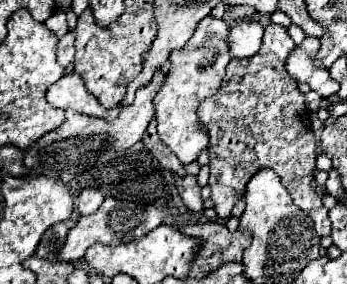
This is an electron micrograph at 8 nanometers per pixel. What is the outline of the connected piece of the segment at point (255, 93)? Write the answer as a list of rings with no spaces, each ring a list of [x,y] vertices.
[[[270,23],[264,31],[262,47],[256,55],[246,59],[232,59],[218,93],[198,107],[198,119],[210,135],[210,199],[220,217],[228,217],[234,201],[244,195],[250,173],[258,167],[268,167],[282,179],[282,185],[292,195],[294,203],[304,209],[318,235],[330,235],[328,209],[322,205],[320,195],[310,187],[312,171],[316,169],[316,137],[310,125],[310,111],[298,83],[286,73],[284,61],[294,49],[286,27]]]

